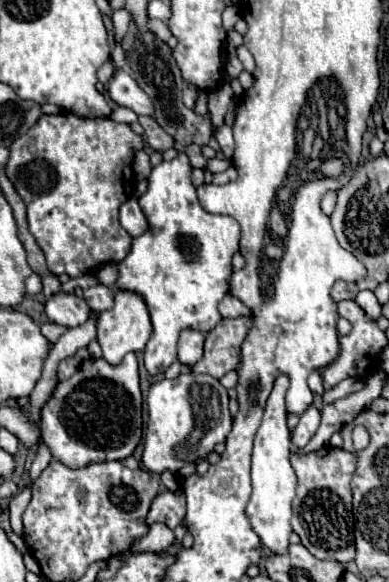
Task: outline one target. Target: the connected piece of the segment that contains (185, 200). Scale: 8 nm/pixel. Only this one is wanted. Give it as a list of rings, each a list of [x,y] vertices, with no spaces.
[[[179,153],[173,161],[163,161],[157,167],[153,167],[149,179],[147,179],[147,191],[139,197],[139,205],[149,221],[149,229],[133,239],[129,255],[119,263],[119,279],[117,287],[127,291],[139,291],[149,307],[153,333],[145,347],[145,369],[151,375],[163,373],[175,359],[177,359],[177,337],[183,329],[195,327],[203,333],[213,329],[221,315],[217,311],[219,301],[223,295],[229,293],[229,281],[231,281],[231,257],[239,251],[239,223],[225,215],[211,215],[207,213],[199,199],[197,191],[191,183],[191,163],[187,153]]]

